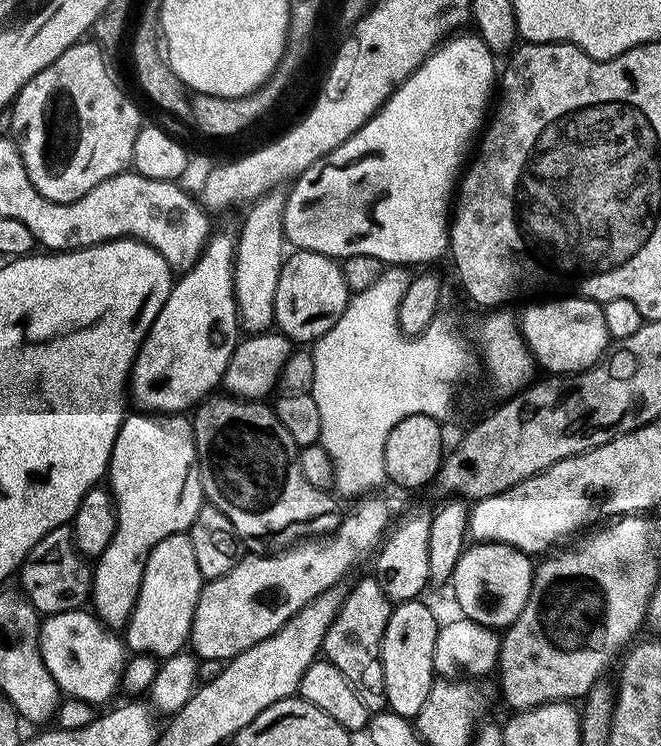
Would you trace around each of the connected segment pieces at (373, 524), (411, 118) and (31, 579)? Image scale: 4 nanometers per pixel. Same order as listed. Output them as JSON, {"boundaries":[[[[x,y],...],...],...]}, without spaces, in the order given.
{"boundaries":[[[[376,498],[361,499],[357,503],[361,504],[349,516],[347,513],[327,536],[305,538],[283,552],[241,555],[236,565],[222,574],[222,578],[207,581],[200,589],[188,635],[191,651],[201,661],[230,661],[235,655],[248,652],[250,646],[275,634],[288,619],[294,618],[327,588],[341,583],[345,579],[343,576],[389,527],[387,506],[372,499]]],[[[464,34],[453,35],[445,40],[436,51],[431,52],[424,65],[418,70],[414,70],[414,74],[410,74],[410,78],[406,78],[406,82],[398,85],[394,95],[354,135],[346,138],[346,142],[342,142],[342,146],[330,150],[330,154],[326,154],[318,162],[311,164],[305,172],[295,177],[294,183],[291,185],[291,187],[293,186],[292,193],[290,191],[287,193],[284,202],[284,234],[287,243],[293,249],[326,254],[333,258],[370,254],[370,258],[378,258],[386,266],[413,266],[412,264],[428,266],[431,265],[428,264],[431,260],[436,260],[440,255],[448,252],[450,209],[454,204],[454,193],[457,191],[462,169],[473,151],[474,141],[481,135],[482,129],[485,127],[486,117],[489,115],[490,105],[494,100],[494,89],[498,84],[498,64],[496,68],[498,60],[491,49],[476,34],[460,35]]],[[[71,527],[55,528],[36,543],[20,565],[18,587],[37,612],[53,616],[66,610],[84,608],[89,603],[93,571],[93,565],[76,551]]]]}

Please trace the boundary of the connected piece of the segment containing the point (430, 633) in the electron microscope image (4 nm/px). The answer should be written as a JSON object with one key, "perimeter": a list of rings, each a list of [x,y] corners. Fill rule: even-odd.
{"perimeter":[[[418,599],[395,605],[390,614],[390,622],[386,622],[380,647],[384,693],[389,711],[408,719],[413,719],[422,708],[436,678],[434,654],[438,621],[424,603],[423,599]]]}

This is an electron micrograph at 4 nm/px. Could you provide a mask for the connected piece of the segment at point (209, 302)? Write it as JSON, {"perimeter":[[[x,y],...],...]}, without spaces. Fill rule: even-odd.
{"perimeter":[[[213,235],[196,265],[173,283],[158,318],[154,318],[132,364],[130,396],[131,399],[132,396],[136,399],[136,404],[140,407],[137,409],[147,410],[152,414],[184,414],[221,387],[226,366],[230,362],[230,354],[234,354],[238,343],[235,269],[236,240],[233,237]]]}

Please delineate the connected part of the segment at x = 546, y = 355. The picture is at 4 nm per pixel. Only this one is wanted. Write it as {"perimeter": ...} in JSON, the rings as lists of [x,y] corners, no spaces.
{"perimeter":[[[557,296],[558,298],[554,300],[544,300],[536,304],[530,305],[523,314],[520,314],[520,329],[524,336],[524,340],[527,342],[527,346],[532,352],[532,357],[536,361],[537,365],[544,369],[546,368],[547,373],[550,374],[575,374],[580,371],[584,371],[587,368],[591,368],[597,363],[604,355],[605,352],[609,349],[610,346],[610,337],[608,331],[606,330],[606,320],[603,310],[603,305],[600,305],[594,300],[586,299],[584,297],[573,297],[573,296]]]}

